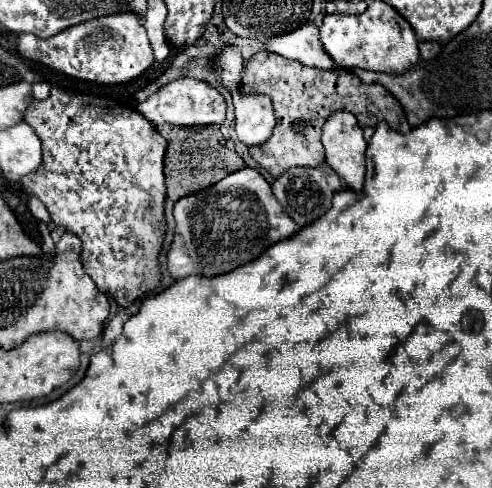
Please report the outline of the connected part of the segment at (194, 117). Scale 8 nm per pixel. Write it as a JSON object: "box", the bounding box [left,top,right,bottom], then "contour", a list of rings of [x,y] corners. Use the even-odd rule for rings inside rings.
{"box":[136,78,226,126],"contour":[[[178,78],[160,90],[156,90],[146,102],[138,104],[136,110],[150,120],[152,124],[174,124],[174,126],[206,126],[206,124],[222,124],[226,118],[226,100],[224,96],[210,84],[194,80],[194,78]]]}

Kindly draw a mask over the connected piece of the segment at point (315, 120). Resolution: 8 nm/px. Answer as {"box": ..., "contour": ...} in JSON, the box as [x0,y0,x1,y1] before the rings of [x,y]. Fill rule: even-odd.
{"box":[242,52,412,178],"contour":[[[258,52],[246,64],[242,92],[244,84],[248,84],[248,92],[272,98],[276,114],[274,134],[264,146],[250,148],[250,152],[274,178],[282,176],[290,168],[318,168],[324,164],[324,146],[320,140],[322,126],[336,110],[350,110],[362,128],[376,128],[380,122],[386,122],[400,134],[408,134],[412,130],[400,102],[384,86],[364,84],[354,72],[348,70],[320,70],[274,52]]]}

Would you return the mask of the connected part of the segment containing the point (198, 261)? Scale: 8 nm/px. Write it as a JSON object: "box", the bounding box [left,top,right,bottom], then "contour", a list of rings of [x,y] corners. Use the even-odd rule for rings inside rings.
{"box":[166,168,298,280],"contour":[[[252,168],[232,172],[218,184],[198,194],[178,198],[174,202],[174,240],[166,252],[168,274],[176,280],[176,236],[182,238],[186,254],[198,266],[198,272],[206,278],[232,272],[280,240],[288,240],[298,232],[298,226],[284,214],[284,208],[272,194],[270,184]]]}

